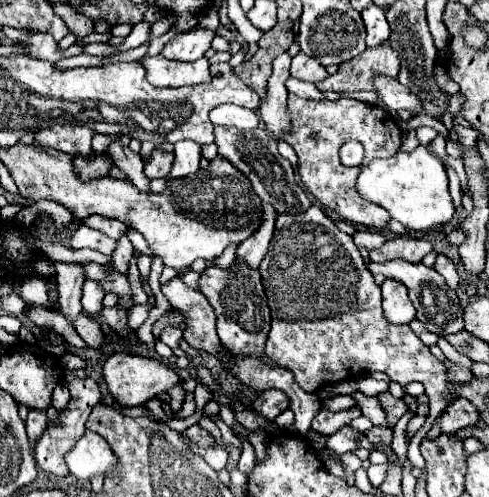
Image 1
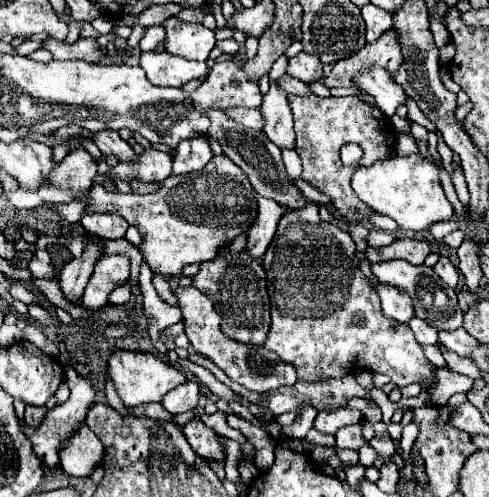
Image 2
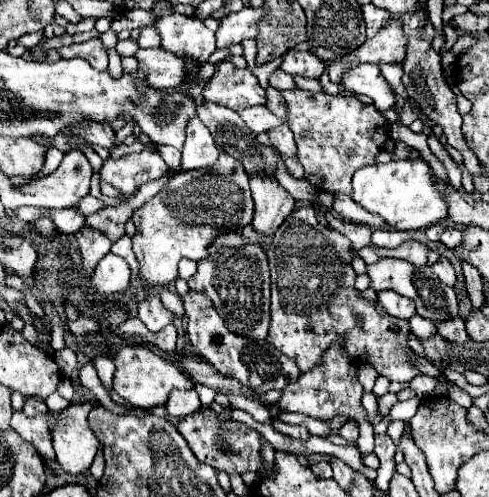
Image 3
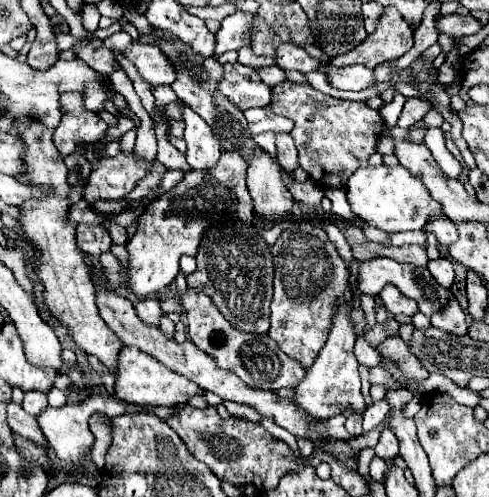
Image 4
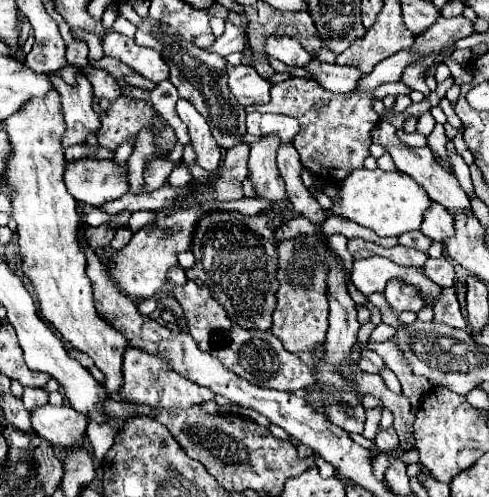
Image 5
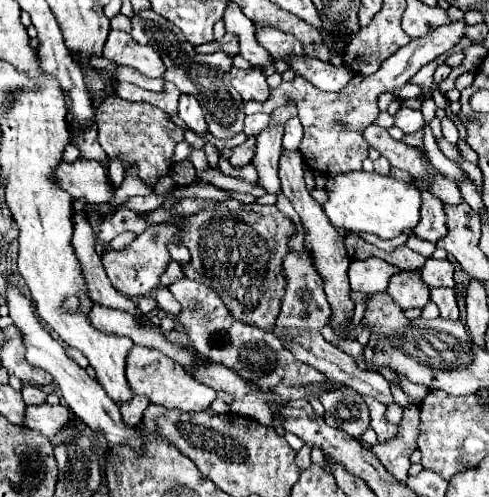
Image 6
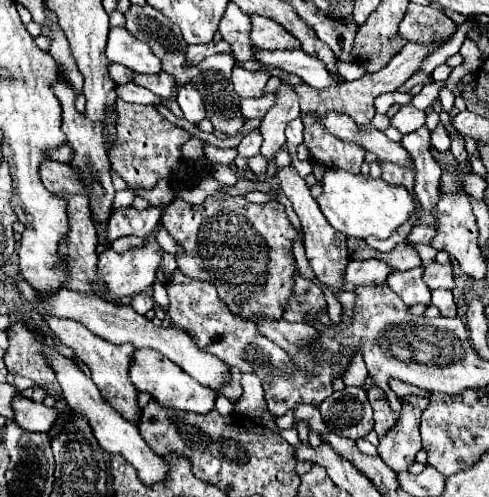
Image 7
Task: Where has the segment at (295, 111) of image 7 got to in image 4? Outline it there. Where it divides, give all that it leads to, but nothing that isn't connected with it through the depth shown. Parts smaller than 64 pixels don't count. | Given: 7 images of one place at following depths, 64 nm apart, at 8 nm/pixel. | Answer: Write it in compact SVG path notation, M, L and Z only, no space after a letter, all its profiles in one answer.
M256 148L248 164L248 192L254 200L254 212L258 220L282 220L292 208L294 198L282 182L278 162L262 148Z

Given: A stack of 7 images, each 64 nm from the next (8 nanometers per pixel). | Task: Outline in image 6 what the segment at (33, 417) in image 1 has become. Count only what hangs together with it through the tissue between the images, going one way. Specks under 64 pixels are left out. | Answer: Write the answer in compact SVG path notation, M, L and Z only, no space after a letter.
M24 386L22 388L22 398L26 404L44 404L46 402L46 392L42 392L38 386Z

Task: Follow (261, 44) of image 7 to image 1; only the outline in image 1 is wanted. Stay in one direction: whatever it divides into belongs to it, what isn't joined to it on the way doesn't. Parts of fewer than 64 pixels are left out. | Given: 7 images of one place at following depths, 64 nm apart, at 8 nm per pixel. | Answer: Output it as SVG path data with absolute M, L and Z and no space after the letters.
M298 52L294 58L292 58L292 66L290 66L290 76L298 78L298 80L306 80L306 82L320 82L328 76L328 72L324 70L324 66L312 58L312 56L306 56L304 52Z

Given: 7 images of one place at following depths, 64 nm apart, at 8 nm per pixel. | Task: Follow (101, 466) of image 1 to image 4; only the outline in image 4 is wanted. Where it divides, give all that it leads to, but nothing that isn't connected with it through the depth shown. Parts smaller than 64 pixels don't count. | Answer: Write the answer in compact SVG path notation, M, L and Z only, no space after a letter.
M102 392L102 394L94 394L90 400L80 402L80 404L66 404L66 406L62 406L62 408L50 408L50 406L48 406L44 412L40 412L40 416L36 416L36 420L38 420L38 424L40 424L40 430L42 430L44 438L48 440L50 448L56 452L56 456L58 456L60 460L70 462L70 464L82 464L82 462L86 462L86 458L90 456L90 448L92 448L92 444L94 444L94 436L90 430L88 430L88 418L90 418L90 414L94 414L94 412L105 412L107 417L114 418L124 414L145 412L154 414L154 416L158 416L158 418L164 420L164 418L168 418L170 412L176 412L176 410L178 410L176 406L149 406L146 408L139 405L132 405L131 407L122 402L120 398Z

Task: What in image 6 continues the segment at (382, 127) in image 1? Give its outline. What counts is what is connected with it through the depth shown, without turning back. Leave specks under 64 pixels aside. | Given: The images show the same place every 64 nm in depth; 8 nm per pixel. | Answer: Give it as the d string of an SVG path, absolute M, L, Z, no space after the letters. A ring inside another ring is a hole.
M452 22L446 26L440 26L432 30L426 38L414 38L410 40L404 48L400 48L394 56L390 56L378 72L370 76L354 76L352 84L348 88L342 88L340 92L322 92L314 88L308 80L296 76L292 82L282 82L278 88L270 90L268 100L264 102L254 102L248 100L244 102L244 112L246 114L256 114L256 112L272 112L274 108L286 104L288 100L294 100L298 106L298 118L304 126L304 138L300 144L300 152L306 160L306 164L312 170L318 170L322 174L342 174L342 172L352 172L352 170L362 170L362 160L368 156L368 144L362 138L362 130L370 126L380 110L378 110L378 96L386 90L396 90L402 88L424 64L432 62L440 54L448 52L456 42L464 36L466 22ZM336 122L346 122L346 126L340 126Z

